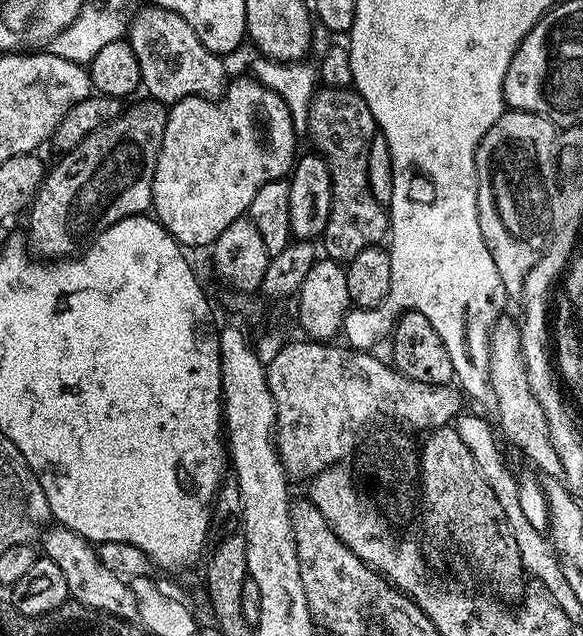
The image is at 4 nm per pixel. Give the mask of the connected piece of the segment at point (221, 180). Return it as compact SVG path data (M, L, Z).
M244 74L241 80L236 80L233 84L231 81L231 83L225 87L219 98L187 96L186 98L177 100L175 104L168 108L166 134L162 138L162 150L158 154L158 162L154 170L151 211L154 213L155 219L159 220L161 226L185 249L207 249L216 241L218 234L222 234L222 230L226 230L226 226L230 226L230 222L234 222L237 218L247 213L250 202L254 202L254 194L258 194L258 190L262 190L262 186L266 182L285 179L285 177L291 173L292 165L295 164L298 159L296 139L298 139L298 133L294 122L290 118L290 110L286 106L286 102L282 102L282 98L278 98L278 94L274 94L274 90L262 86L248 74Z

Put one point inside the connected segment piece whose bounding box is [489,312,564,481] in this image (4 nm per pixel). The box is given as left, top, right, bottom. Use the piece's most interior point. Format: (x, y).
(522, 418)

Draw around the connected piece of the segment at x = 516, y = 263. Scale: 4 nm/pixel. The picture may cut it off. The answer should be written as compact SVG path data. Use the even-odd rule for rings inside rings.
M506 110L478 142L478 226L482 226L482 238L494 258L498 278L512 298L523 297L526 278L544 255L552 234L559 190L556 131L549 116Z

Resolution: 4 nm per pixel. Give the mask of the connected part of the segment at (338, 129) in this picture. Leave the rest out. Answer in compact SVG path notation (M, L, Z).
M321 87L313 96L308 111L307 139L312 139L311 147L330 166L330 182L332 183L332 201L330 202L330 218L326 222L326 230L322 237L322 252L329 260L347 262L353 260L359 252L367 248L375 248L385 243L390 232L390 217L385 205L374 198L374 190L370 190L368 177L368 159L370 158L370 142L378 135L376 119L370 114L370 106L352 88Z

